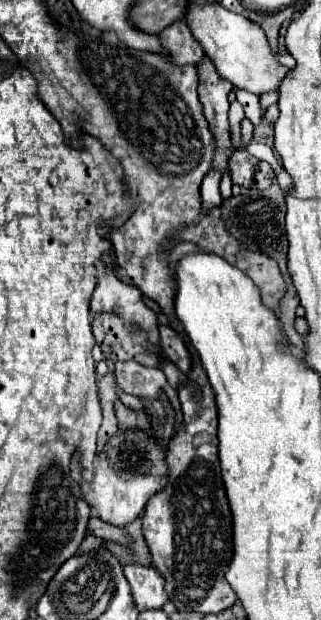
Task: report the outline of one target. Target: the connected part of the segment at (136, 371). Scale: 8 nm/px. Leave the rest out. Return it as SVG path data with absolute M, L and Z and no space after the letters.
M116 361L114 373L118 377L118 387L124 393L132 393L134 396L154 400L160 391L166 391L171 406L175 410L180 410L178 393L168 385L160 369L144 367L134 361Z

